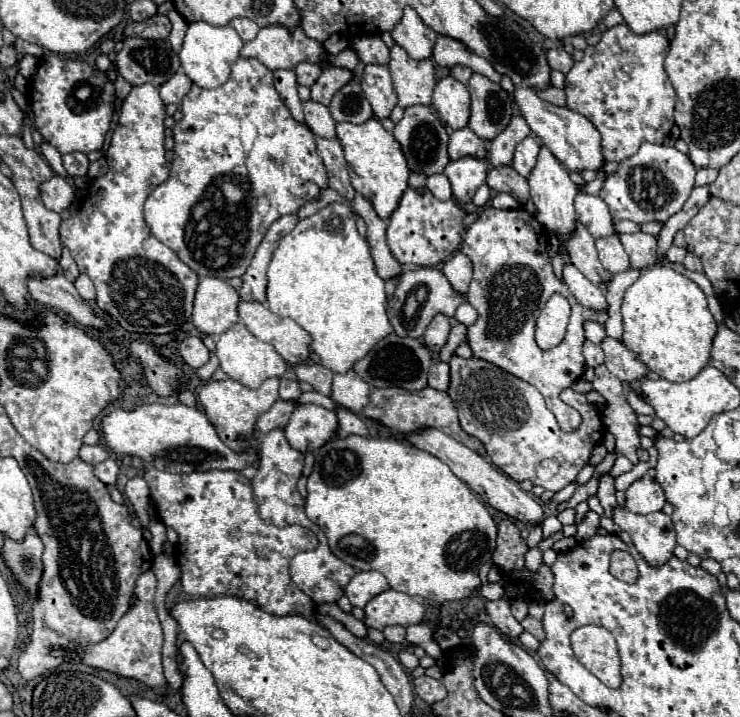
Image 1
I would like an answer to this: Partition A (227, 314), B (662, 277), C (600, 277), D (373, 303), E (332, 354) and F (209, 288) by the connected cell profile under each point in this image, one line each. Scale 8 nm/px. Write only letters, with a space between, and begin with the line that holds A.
A F
B
C
D E

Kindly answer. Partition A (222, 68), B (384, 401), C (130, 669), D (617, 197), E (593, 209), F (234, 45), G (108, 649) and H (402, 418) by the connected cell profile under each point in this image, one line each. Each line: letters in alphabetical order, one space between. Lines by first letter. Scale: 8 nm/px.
A F
B H
C G
D
E

